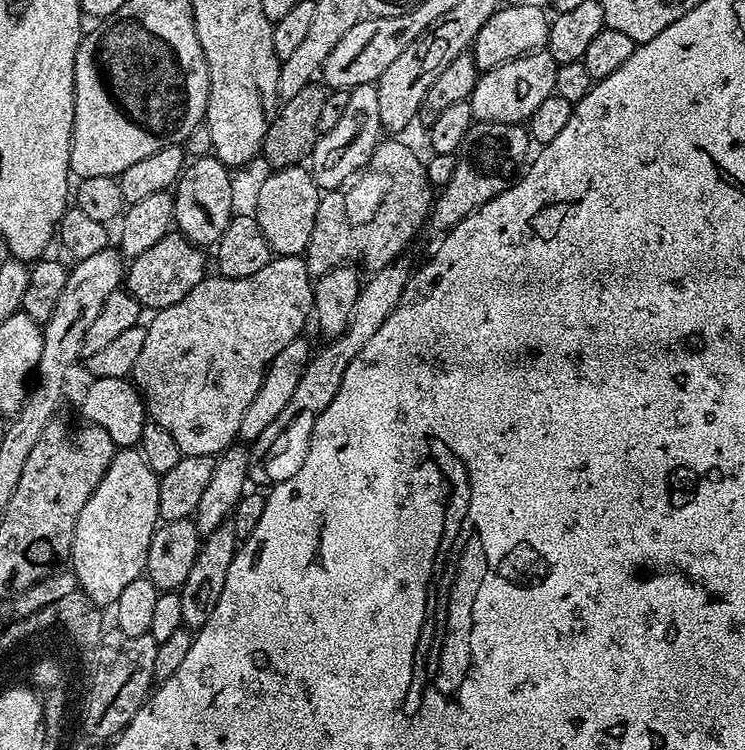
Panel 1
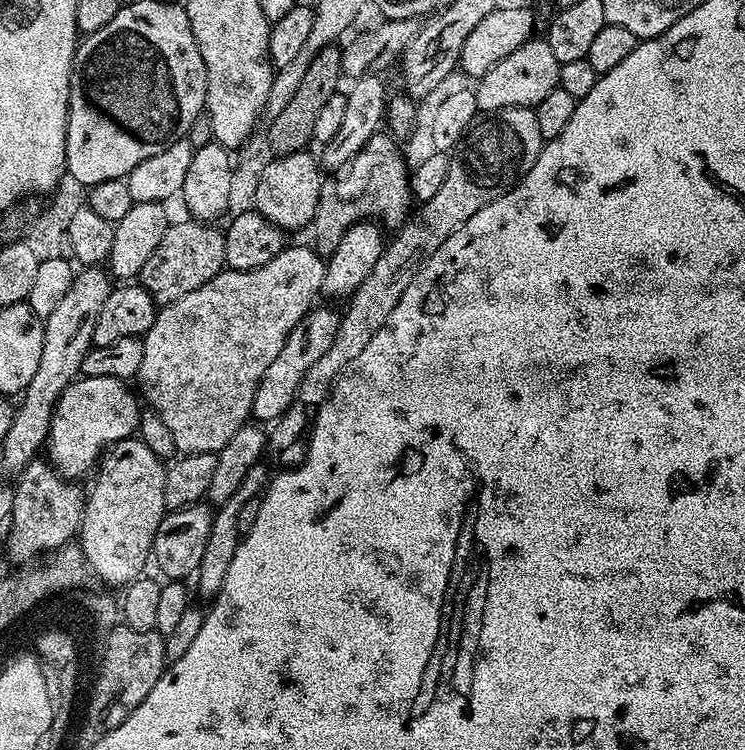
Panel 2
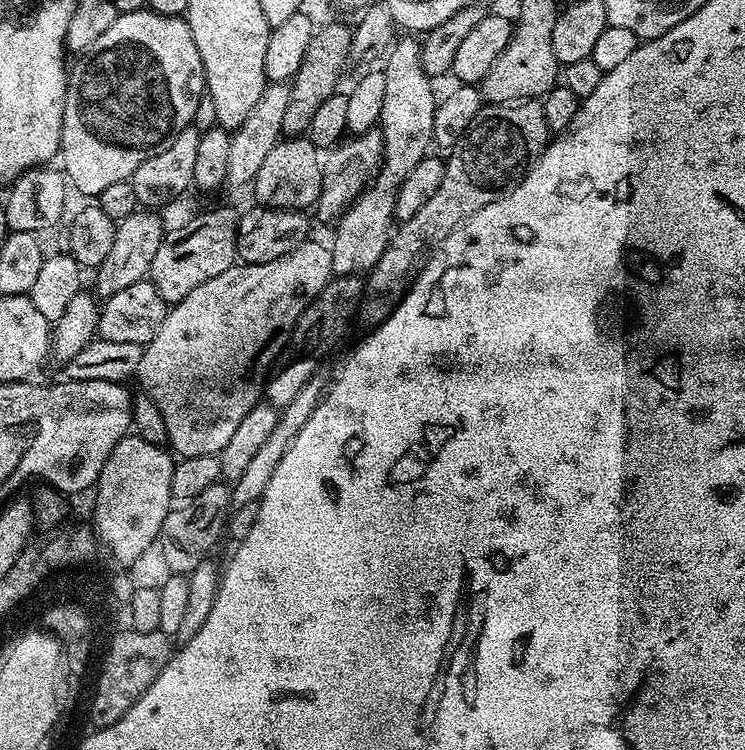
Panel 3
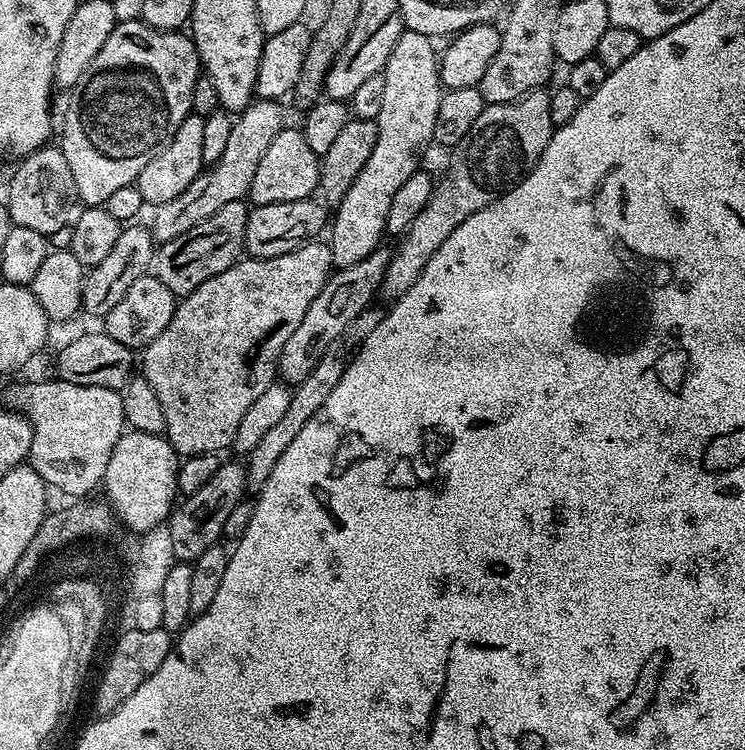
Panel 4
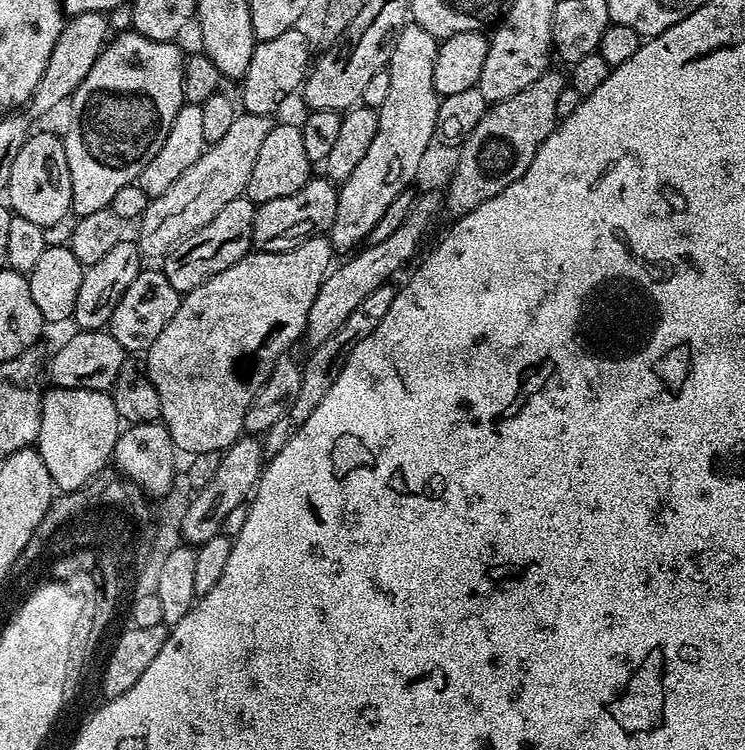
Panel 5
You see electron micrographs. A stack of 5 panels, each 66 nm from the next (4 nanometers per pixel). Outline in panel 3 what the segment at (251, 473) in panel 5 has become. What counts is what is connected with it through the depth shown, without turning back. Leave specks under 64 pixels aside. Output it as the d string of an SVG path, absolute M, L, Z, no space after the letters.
M221 482L214 486L206 486L198 498L183 501L166 514L166 522L162 522L162 530L158 543L166 556L167 565L172 574L187 574L198 566L198 562L209 559L213 555L212 547L219 542L226 528L230 511L230 488Z

